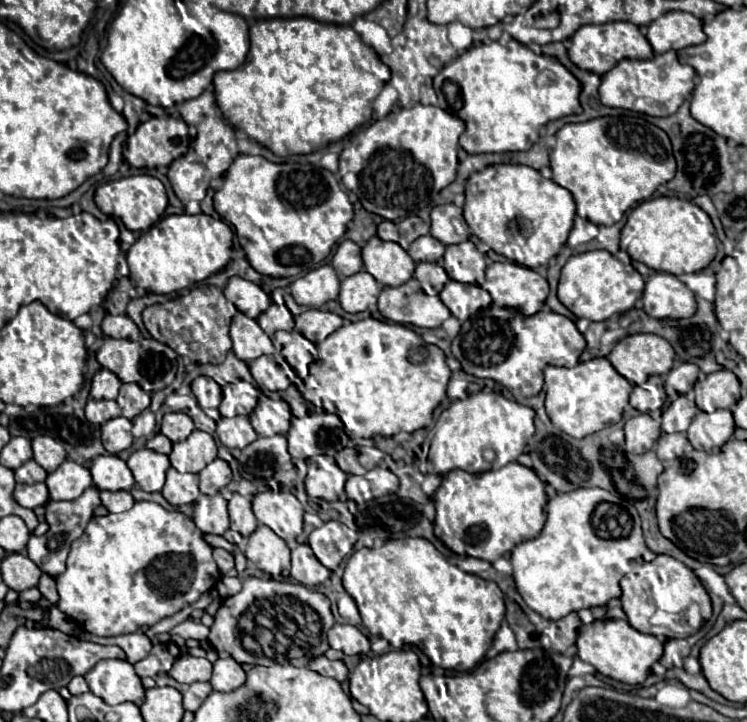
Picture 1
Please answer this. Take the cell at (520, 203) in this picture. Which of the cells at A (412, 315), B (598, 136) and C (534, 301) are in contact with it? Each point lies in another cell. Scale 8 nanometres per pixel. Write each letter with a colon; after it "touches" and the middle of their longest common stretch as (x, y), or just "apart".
A: apart
B: touches (570, 194)
C: touches (523, 265)

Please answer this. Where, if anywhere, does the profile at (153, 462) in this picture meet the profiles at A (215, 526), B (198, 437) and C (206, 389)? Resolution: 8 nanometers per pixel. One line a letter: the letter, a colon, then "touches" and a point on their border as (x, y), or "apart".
A: apart
B: touches (169, 459)
C: apart

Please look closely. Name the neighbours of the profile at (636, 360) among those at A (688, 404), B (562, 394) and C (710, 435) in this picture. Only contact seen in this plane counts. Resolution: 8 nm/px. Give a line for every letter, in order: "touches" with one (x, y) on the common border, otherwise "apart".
A: apart
B: touches (618, 371)
C: apart

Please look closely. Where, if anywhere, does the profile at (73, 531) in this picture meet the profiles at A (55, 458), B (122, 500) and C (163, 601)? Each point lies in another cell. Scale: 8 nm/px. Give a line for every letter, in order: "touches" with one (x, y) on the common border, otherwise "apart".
A: apart
B: touches (99, 497)
C: touches (70, 547)

